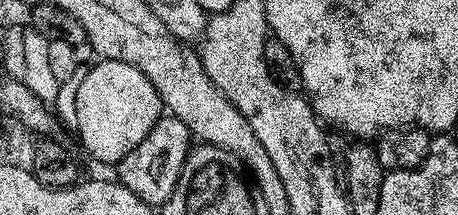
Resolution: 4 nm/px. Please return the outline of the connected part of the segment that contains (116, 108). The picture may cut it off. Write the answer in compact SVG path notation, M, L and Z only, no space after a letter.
M100 59L95 63L99 64L92 63L90 65L84 82L77 89L75 100L76 120L73 128L75 132L79 131L79 140L83 143L83 148L93 159L100 160L103 164L111 164L111 166L115 166L118 165L121 158L125 158L125 154L129 154L129 150L133 150L133 146L138 146L138 144L145 139L145 134L149 134L149 130L153 130L153 126L159 121L159 117L164 115L165 109L161 102L161 98L157 94L157 90L153 90L153 82L149 82L149 78L145 78L145 74L141 74L141 70L137 70L125 62L113 62L112 60Z

